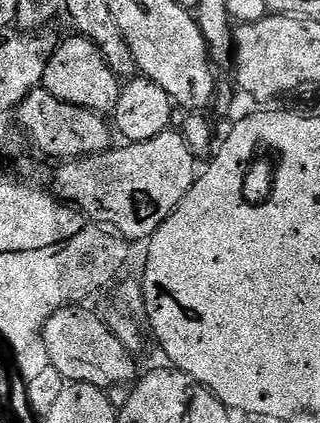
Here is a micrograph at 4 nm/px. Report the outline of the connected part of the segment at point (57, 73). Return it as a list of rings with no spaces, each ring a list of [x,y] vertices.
[[[72,36],[65,43],[58,45],[49,58],[45,74],[41,77],[41,86],[59,100],[81,106],[83,109],[98,112],[112,111],[121,95],[118,77],[105,62],[101,51],[80,36]]]

